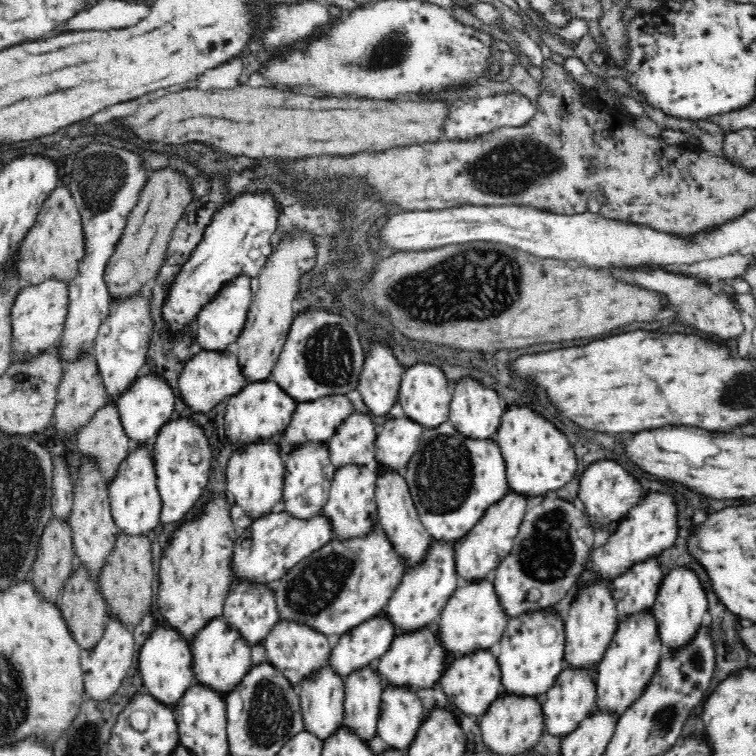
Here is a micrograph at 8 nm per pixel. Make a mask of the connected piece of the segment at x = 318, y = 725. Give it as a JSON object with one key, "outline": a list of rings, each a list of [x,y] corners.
{"outline":[[[328,666],[315,674],[314,678],[304,681],[302,686],[301,711],[305,730],[312,734],[321,744],[328,744],[344,727],[345,719],[345,683],[344,679],[334,674]]]}

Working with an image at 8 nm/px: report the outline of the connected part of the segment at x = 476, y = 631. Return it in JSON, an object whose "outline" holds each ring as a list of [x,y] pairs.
{"outline":[[[491,578],[477,583],[460,583],[454,594],[448,598],[434,627],[436,641],[440,643],[440,648],[444,649],[445,664],[451,665],[459,658],[478,651],[488,651],[491,646],[500,642],[508,621],[508,617],[502,613],[498,605],[498,597],[492,587]]]}

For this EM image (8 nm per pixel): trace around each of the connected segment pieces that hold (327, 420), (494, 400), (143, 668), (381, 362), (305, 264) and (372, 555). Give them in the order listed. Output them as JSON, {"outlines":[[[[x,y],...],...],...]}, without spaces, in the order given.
{"outlines":[[[[344,396],[297,405],[288,426],[283,430],[284,440],[278,444],[278,453],[286,458],[310,443],[326,446],[339,425],[354,412],[352,403]]],[[[468,378],[456,382],[456,389],[450,403],[449,421],[456,432],[468,440],[492,441],[496,443],[497,432],[503,421],[504,405],[496,391],[483,387],[476,382],[468,382]]],[[[158,623],[157,629],[143,644],[137,661],[144,693],[172,712],[178,709],[180,700],[195,684],[190,645],[186,644],[186,641],[178,633],[164,627],[164,624]]],[[[374,344],[372,354],[363,366],[358,388],[370,418],[390,416],[390,412],[397,408],[404,371],[388,348]]],[[[299,233],[291,241],[284,241],[273,251],[268,266],[254,282],[246,328],[234,344],[236,362],[246,384],[256,385],[271,380],[273,370],[282,352],[287,334],[296,318],[294,310],[299,277],[315,266],[315,247],[312,234]]],[[[382,528],[372,536],[355,538],[350,541],[331,540],[294,565],[280,580],[276,580],[268,589],[274,595],[279,621],[288,621],[304,625],[324,636],[343,637],[360,624],[382,616],[388,599],[400,585],[404,576],[404,567],[392,551]]]]}

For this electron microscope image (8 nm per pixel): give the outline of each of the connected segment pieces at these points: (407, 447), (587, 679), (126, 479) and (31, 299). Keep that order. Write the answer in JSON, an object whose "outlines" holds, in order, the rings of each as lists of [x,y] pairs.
{"outlines":[[[[408,417],[389,419],[375,440],[375,462],[372,464],[377,477],[394,473],[404,474],[414,453],[419,449],[422,427]]],[[[565,668],[557,678],[556,684],[544,695],[541,700],[545,732],[566,738],[572,734],[585,718],[594,714],[596,708],[596,689],[593,671],[581,671]]],[[[150,446],[133,447],[127,459],[119,466],[116,478],[107,487],[114,525],[125,537],[147,537],[159,524],[162,501],[156,486],[156,473],[150,454]]],[[[44,282],[36,288],[23,287],[12,302],[10,323],[12,340],[10,340],[10,360],[12,363],[24,364],[34,357],[52,351],[63,332],[68,306],[67,286],[60,282]]]]}

